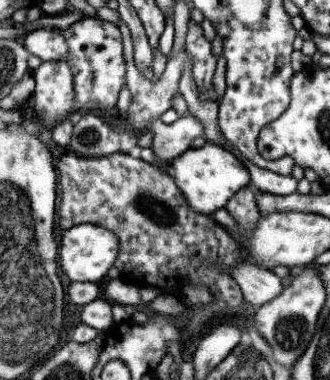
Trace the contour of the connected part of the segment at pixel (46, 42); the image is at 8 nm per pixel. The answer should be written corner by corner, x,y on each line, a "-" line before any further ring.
55,29
31,30
22,43
30,50
31,54
42,61
68,60
67,45
61,33

